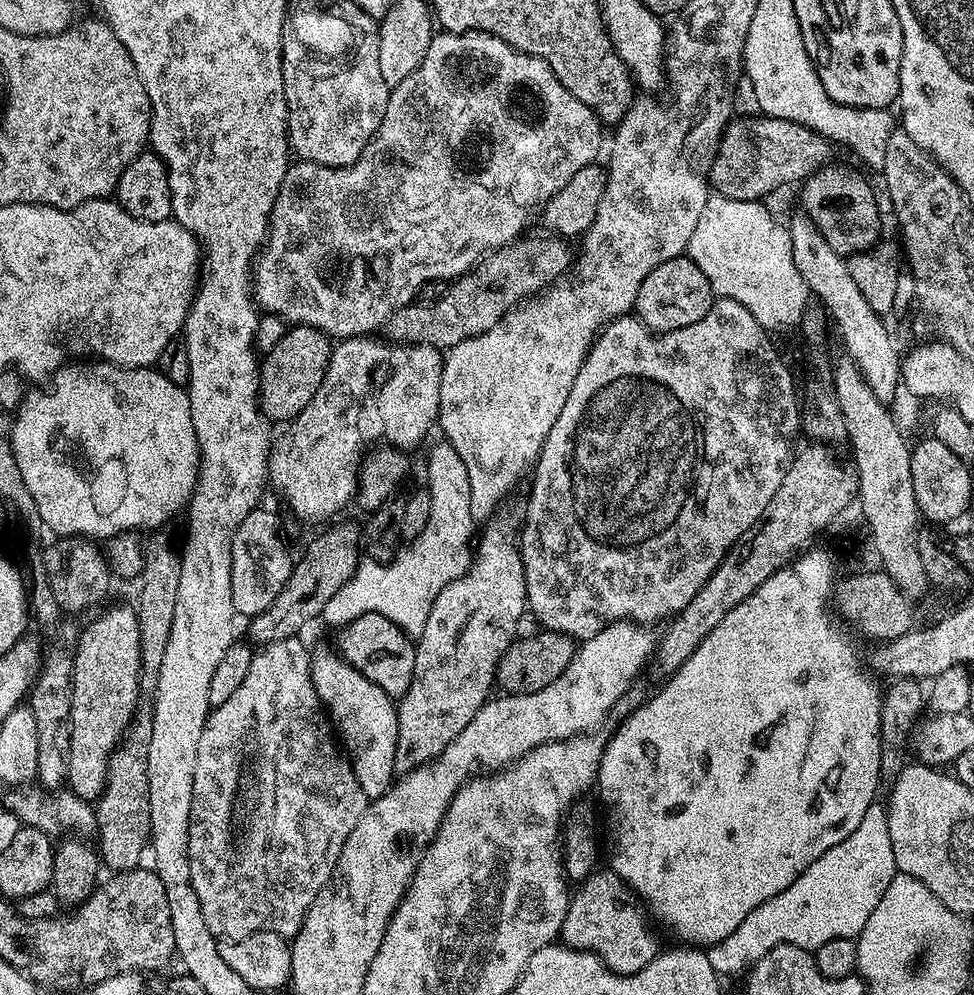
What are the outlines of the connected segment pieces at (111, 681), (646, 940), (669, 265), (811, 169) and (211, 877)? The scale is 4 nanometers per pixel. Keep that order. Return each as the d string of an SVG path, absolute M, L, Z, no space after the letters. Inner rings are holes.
M116 604L96 616L76 640L72 657L72 729L70 730L70 758L68 759L67 787L78 798L89 802L99 800L108 777L108 759L116 745L124 739L132 715L141 703L140 691L140 627L135 607Z
M600 866L585 880L579 881L577 888L580 889L571 893L559 939L570 948L595 952L612 972L623 976L650 966L652 959L658 955L656 936L652 933L653 925L645 905L628 883L611 867Z
M687 254L670 258L670 262L662 262L662 266L654 266L650 274L646 274L646 282L638 290L635 315L653 334L673 332L679 328L698 322L710 310L714 293L710 286L710 278L698 270L698 266Z
M755 115L749 120L733 119L715 145L716 157L706 176L719 195L763 201L775 188L783 184L799 185L833 159L833 145L822 134L798 122Z
M291 636L282 638L282 642L263 645L253 655L250 670L246 670L246 678L242 678L242 686L238 686L238 690L234 690L234 694L230 694L230 698L226 698L222 706L209 711L202 738L198 742L198 762L194 766L194 798L190 806L190 882L194 886L194 894L198 894L202 918L206 926L210 926L210 934L218 938L241 940L255 932L273 932L285 938L296 936L306 910L310 910L310 902L314 902L317 894L327 886L342 854L342 846L346 846L346 838L350 838L350 830L358 826L370 803L368 796L362 794L362 786L358 786L358 778L354 778L352 761L342 751L334 735L333 725L314 690L310 648L302 641L300 636Z

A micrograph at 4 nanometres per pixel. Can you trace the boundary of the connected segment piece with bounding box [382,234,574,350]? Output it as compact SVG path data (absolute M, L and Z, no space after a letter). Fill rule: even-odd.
M555 234L543 235L525 235L488 253L470 271L451 281L446 294L437 301L413 302L394 310L384 323L383 335L393 344L425 344L447 350L466 338L490 330L490 326L497 324L516 305L540 295L571 269L574 252L568 249L569 241Z

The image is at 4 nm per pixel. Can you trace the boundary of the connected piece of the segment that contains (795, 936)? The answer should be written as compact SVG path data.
M877 802L866 810L850 838L838 842L838 846L830 846L822 858L814 858L782 894L774 894L774 898L762 902L758 910L750 910L734 934L711 945L707 949L710 966L727 978L751 968L779 944L814 950L822 946L822 942L830 942L830 938L856 938L896 873L888 809Z

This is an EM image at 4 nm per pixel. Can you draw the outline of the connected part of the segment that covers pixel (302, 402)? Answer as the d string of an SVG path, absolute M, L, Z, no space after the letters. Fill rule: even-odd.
M305 324L289 327L282 342L260 360L260 410L265 420L290 422L318 394L334 344L326 333Z

